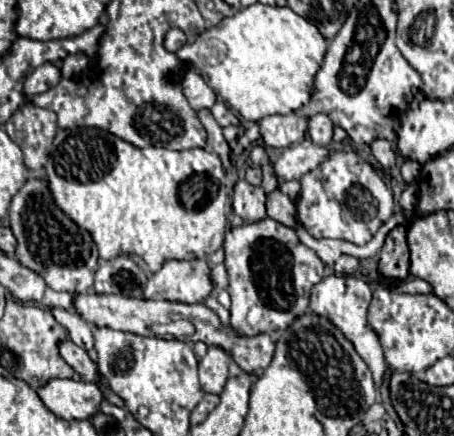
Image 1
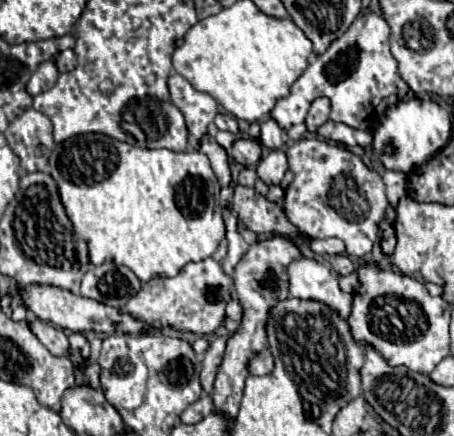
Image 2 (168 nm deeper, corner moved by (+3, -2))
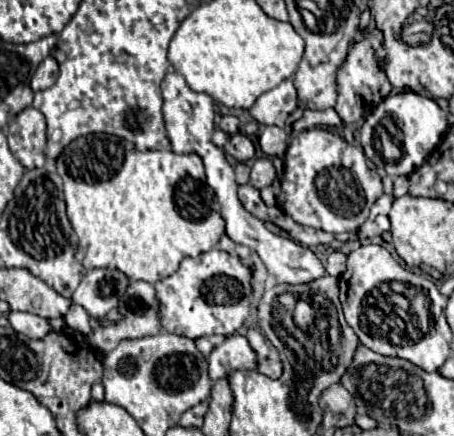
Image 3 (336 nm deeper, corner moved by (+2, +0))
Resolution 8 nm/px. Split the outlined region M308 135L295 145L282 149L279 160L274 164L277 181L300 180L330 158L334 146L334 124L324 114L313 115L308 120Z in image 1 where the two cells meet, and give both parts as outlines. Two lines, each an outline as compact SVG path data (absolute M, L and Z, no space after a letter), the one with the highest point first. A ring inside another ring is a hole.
M324 114L313 115L308 120L308 137L311 137L312 142L318 146L333 148L334 146L334 124L331 119Z
M308 136L303 141L282 149L283 154L274 164L277 181L280 183L288 182L288 180L299 181L302 176L328 160L331 150L330 147L314 144Z

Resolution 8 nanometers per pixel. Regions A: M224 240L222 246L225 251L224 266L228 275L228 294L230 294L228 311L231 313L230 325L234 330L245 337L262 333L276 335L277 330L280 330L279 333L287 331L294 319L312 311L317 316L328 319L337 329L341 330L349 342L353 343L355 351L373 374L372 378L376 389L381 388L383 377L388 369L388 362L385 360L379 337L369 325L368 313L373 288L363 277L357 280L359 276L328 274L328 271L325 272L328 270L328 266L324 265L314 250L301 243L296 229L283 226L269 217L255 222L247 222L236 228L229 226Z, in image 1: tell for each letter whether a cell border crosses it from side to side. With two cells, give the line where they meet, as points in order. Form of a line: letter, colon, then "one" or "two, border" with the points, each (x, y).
A: two, border (327, 273), (309, 291), (308, 308), (310, 310)

